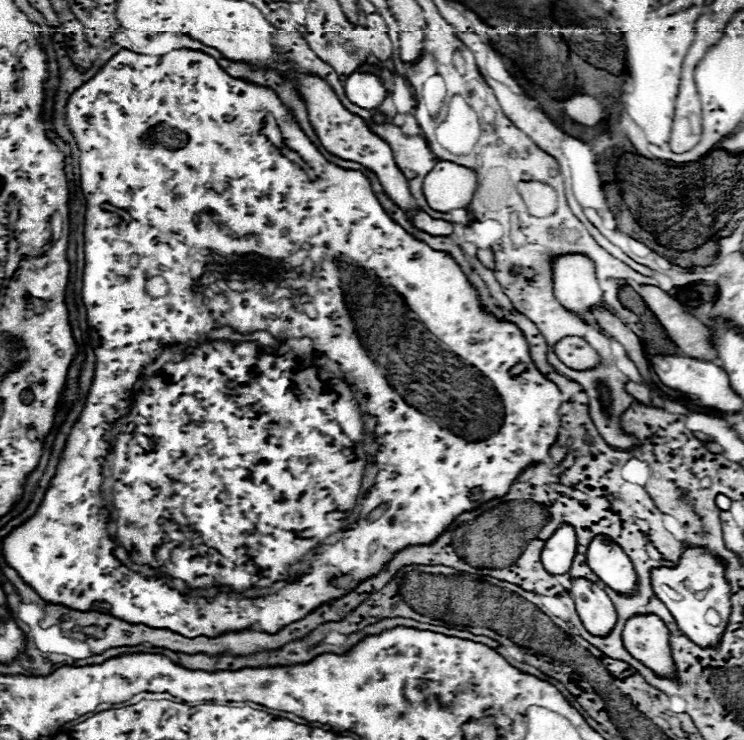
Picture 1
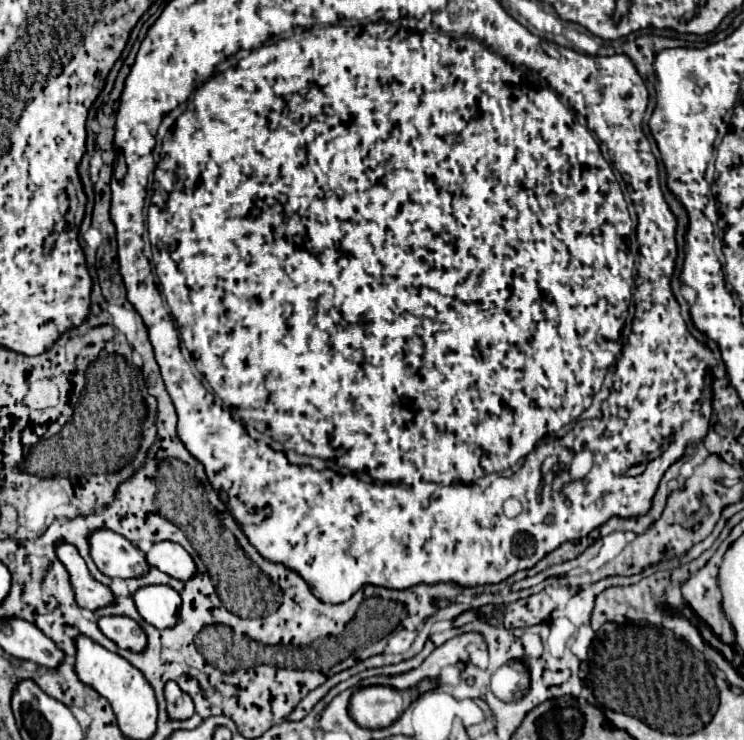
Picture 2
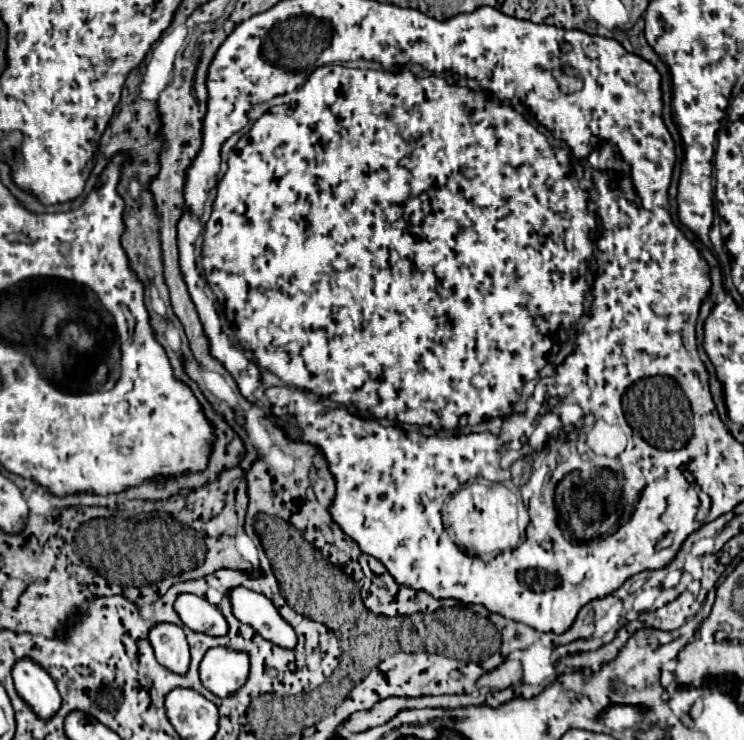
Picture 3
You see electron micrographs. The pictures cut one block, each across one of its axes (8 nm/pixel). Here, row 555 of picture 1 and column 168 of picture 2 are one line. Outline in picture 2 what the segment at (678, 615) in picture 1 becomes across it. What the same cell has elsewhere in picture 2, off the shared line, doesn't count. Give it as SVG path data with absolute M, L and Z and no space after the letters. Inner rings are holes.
M168 682L164 688L164 696L168 702L168 714L174 720L186 720L194 714L194 702L192 698L178 688L176 682Z

